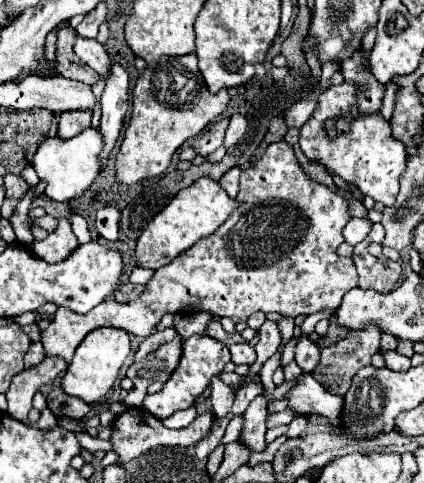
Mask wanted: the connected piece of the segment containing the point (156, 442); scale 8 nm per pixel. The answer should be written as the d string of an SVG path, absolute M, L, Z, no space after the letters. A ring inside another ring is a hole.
M128 408L122 414L118 414L116 420L112 422L110 444L112 444L112 450L118 454L120 462L128 462L128 460L148 452L154 446L186 446L188 448L192 444L198 444L200 440L204 440L210 434L212 424L214 424L214 414L204 412L204 414L196 416L190 426L180 428L180 430L172 430L172 428L166 428L160 418L152 416L150 412L144 412L144 408Z

